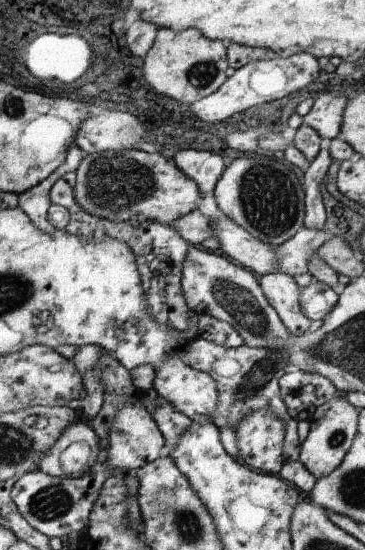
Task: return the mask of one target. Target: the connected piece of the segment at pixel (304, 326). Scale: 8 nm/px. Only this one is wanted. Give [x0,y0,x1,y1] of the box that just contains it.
[258,272,315,335]

